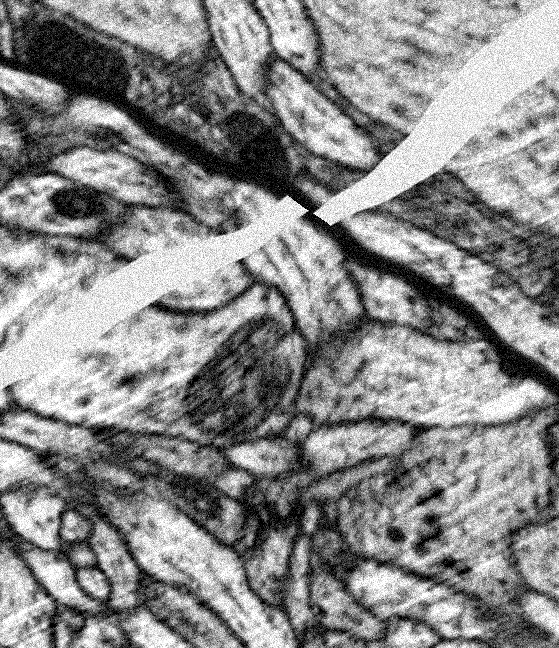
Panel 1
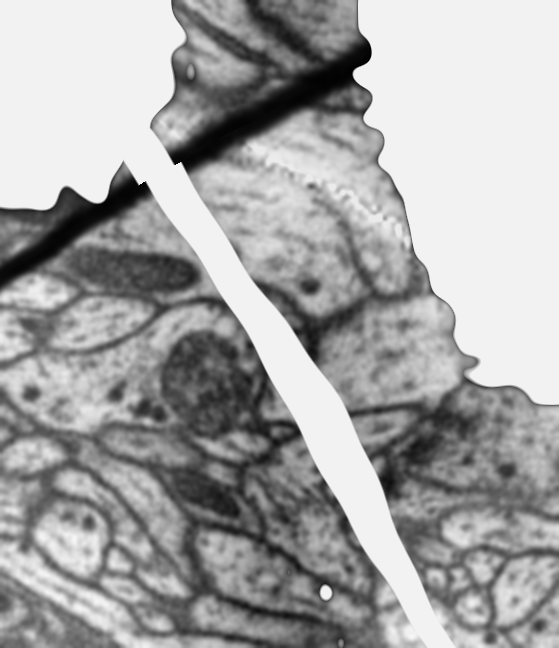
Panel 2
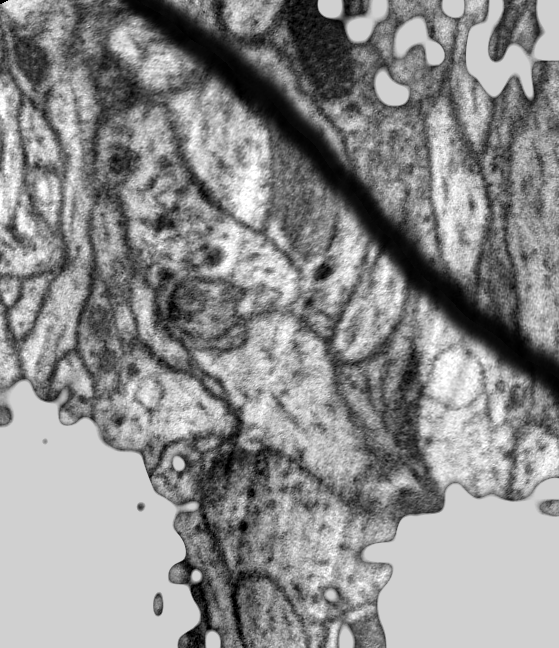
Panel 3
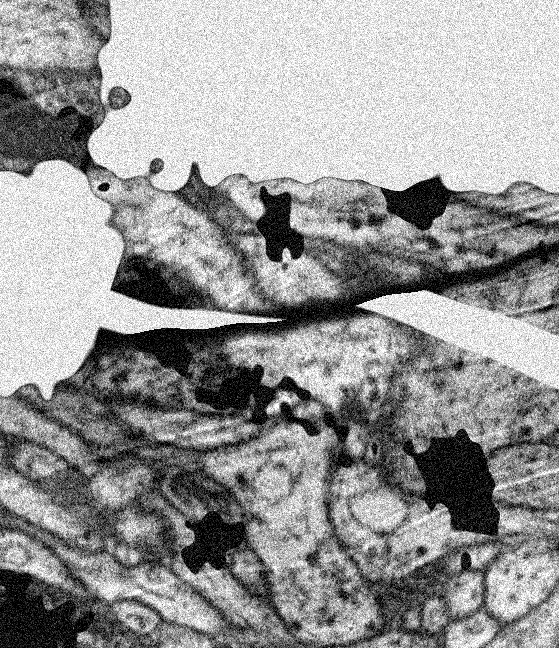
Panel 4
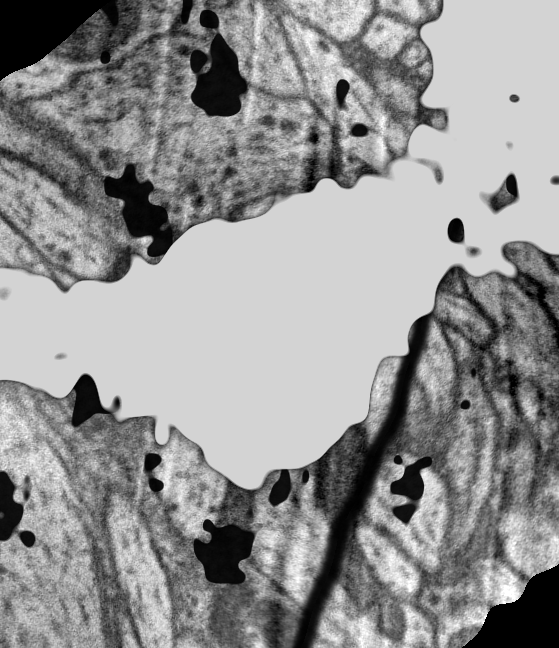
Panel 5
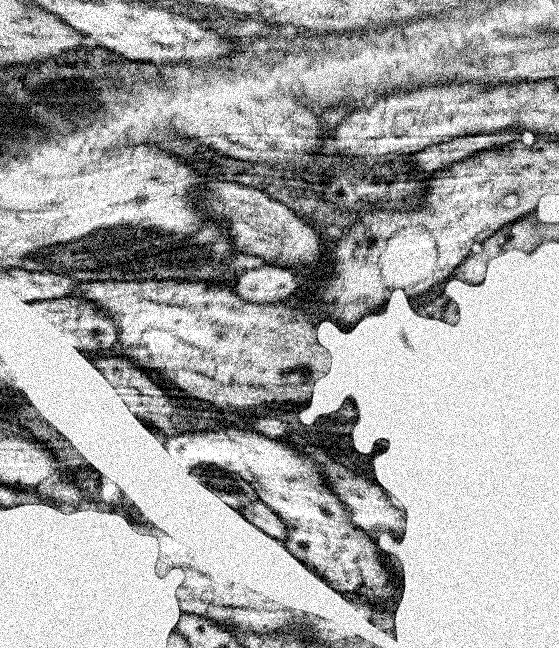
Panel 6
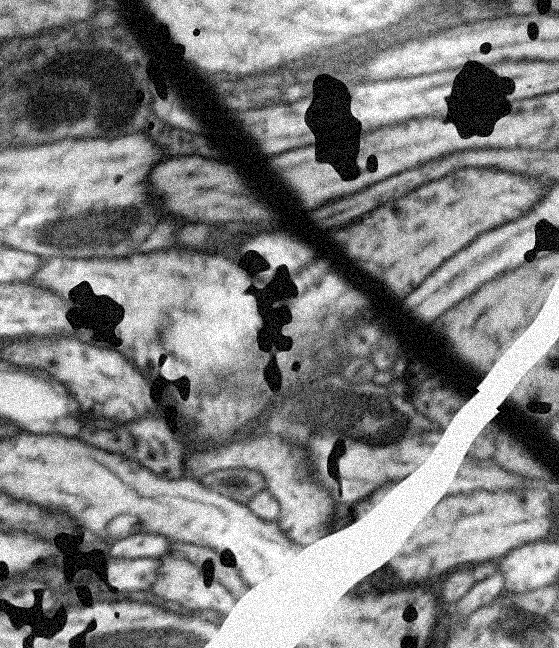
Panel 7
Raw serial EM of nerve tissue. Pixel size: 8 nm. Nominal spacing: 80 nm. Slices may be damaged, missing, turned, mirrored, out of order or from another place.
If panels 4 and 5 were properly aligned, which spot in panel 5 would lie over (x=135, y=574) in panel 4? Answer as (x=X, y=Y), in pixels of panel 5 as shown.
(x=533, y=274)

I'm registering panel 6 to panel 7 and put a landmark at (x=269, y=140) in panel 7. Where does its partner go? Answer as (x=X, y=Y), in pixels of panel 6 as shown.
(x=357, y=87)

